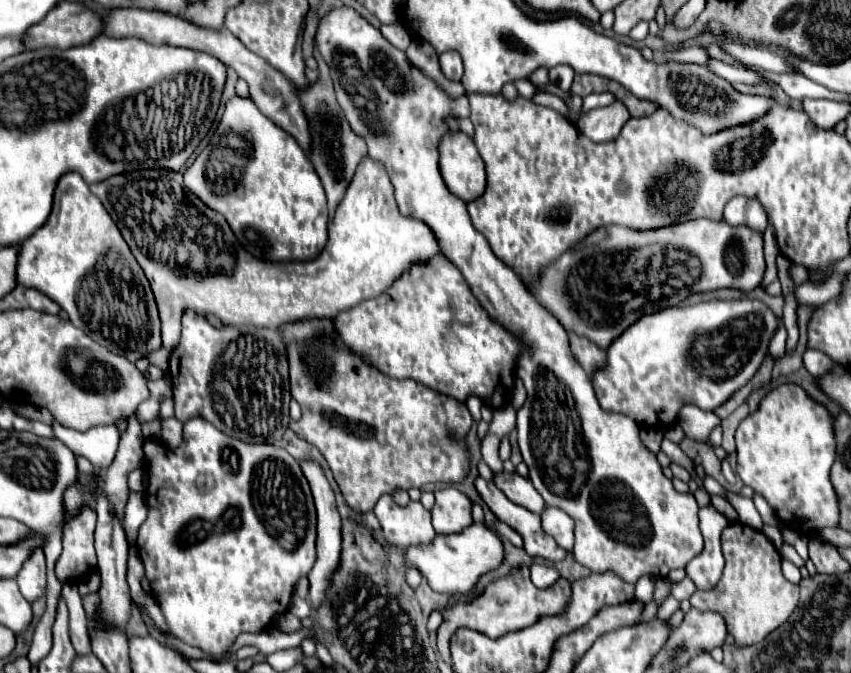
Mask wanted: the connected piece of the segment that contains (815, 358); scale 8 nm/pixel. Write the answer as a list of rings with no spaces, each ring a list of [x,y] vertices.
[[[809,348],[803,354],[803,364],[813,376],[825,376],[825,374],[831,374],[831,370],[835,366],[835,360],[827,358],[827,354],[823,354],[821,350],[811,350]]]

